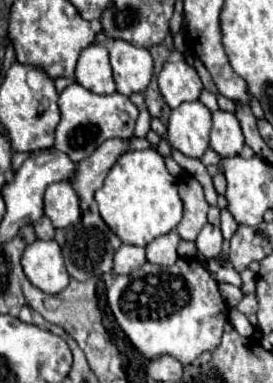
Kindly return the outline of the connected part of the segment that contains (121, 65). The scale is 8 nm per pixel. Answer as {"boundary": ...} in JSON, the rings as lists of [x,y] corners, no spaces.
{"boundary":[[[123,39],[109,41],[107,51],[111,55],[117,91],[123,95],[145,91],[153,75],[151,53],[145,47],[137,47]]]}

